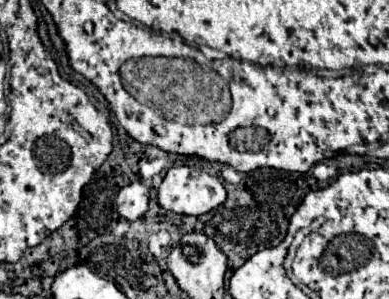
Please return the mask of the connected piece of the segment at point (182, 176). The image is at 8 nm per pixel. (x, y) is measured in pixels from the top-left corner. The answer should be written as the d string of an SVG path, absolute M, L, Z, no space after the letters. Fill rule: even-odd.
M173 167L163 177L157 201L167 211L197 217L225 201L225 187L219 177L195 167Z

